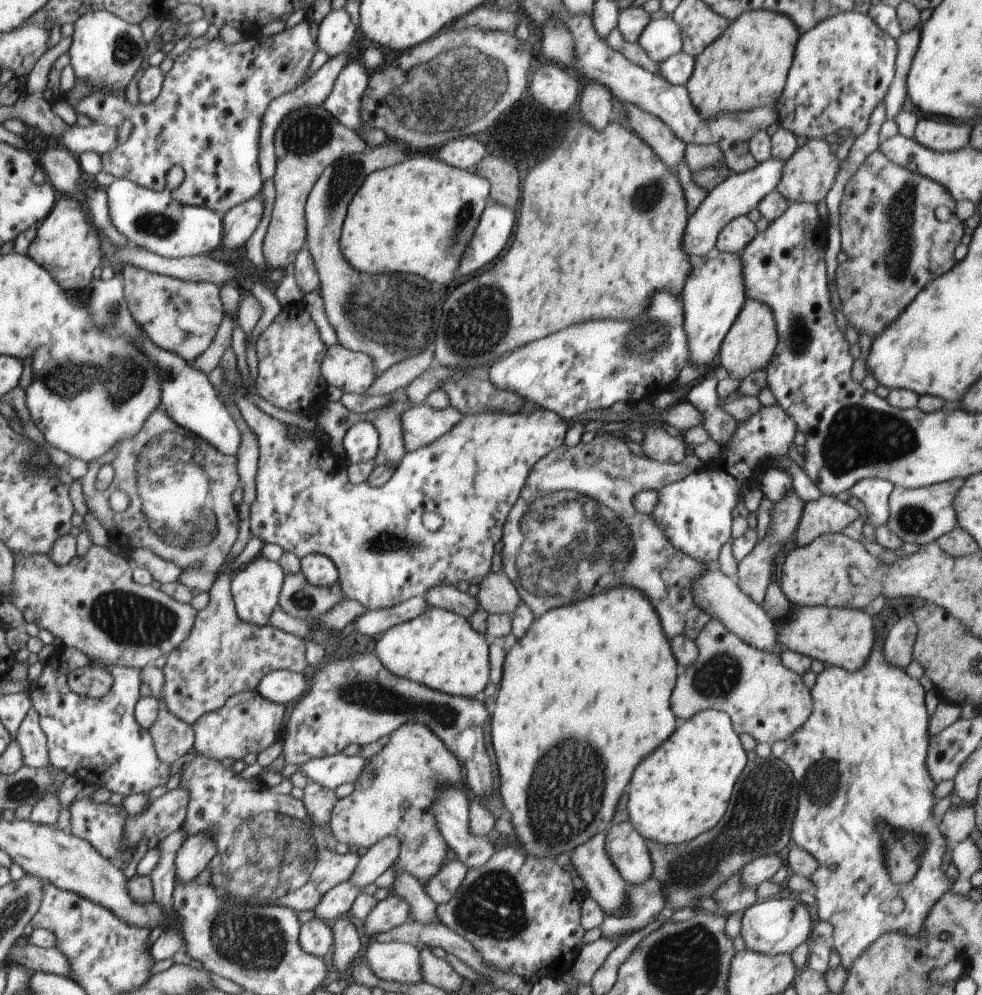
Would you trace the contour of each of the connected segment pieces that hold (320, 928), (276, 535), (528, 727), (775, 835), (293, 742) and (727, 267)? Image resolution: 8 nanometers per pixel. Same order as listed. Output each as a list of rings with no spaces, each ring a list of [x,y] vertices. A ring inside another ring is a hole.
[[[314,917],[299,928],[299,943],[304,952],[322,958],[332,948],[333,932],[331,924]]]
[[[232,348],[228,349],[219,362],[224,367],[224,378],[231,385],[235,386],[233,399],[240,410],[242,418],[246,424],[257,434],[259,444],[259,461],[255,476],[255,499],[248,508],[250,509],[250,532],[252,536],[258,536],[264,543],[276,543],[283,548],[284,552],[295,554],[299,559],[307,557],[309,554],[323,554],[328,556],[336,565],[339,572],[339,584],[341,585],[344,596],[354,599],[363,604],[367,609],[383,609],[403,603],[412,597],[424,597],[427,592],[438,585],[454,585],[464,580],[469,584],[479,584],[479,582],[490,572],[492,558],[494,558],[494,546],[501,540],[503,526],[505,525],[508,513],[514,506],[519,497],[524,483],[527,480],[531,468],[536,466],[540,459],[543,459],[550,451],[562,446],[565,442],[565,434],[569,429],[567,422],[560,418],[551,410],[542,408],[534,402],[524,399],[523,409],[515,413],[505,413],[504,411],[494,411],[464,415],[457,425],[454,425],[448,433],[443,434],[434,442],[420,447],[412,452],[407,452],[399,462],[396,470],[392,473],[390,480],[382,486],[371,487],[366,483],[352,484],[347,475],[347,467],[343,460],[336,456],[326,446],[318,444],[316,438],[309,439],[301,436],[301,433],[278,419],[270,417],[259,409],[250,398],[245,396],[241,388],[242,380],[236,368],[236,355]]]
[[[619,585],[602,594],[590,596],[580,602],[547,610],[542,616],[534,618],[529,629],[517,639],[512,648],[507,652],[503,664],[503,675],[499,684],[496,698],[496,708],[492,714],[491,734],[492,746],[496,753],[500,774],[500,794],[506,810],[512,814],[515,836],[514,844],[518,845],[525,853],[538,858],[556,857],[559,854],[570,854],[575,846],[590,840],[596,833],[606,833],[612,826],[611,820],[616,812],[620,797],[624,794],[626,786],[631,781],[634,768],[654,752],[670,734],[676,730],[676,718],[670,708],[670,694],[676,684],[678,670],[677,660],[670,650],[670,639],[665,635],[661,620],[648,597],[637,588]],[[600,766],[604,766],[604,786],[600,798]]]
[[[756,755],[748,759],[743,773],[734,785],[728,810],[713,829],[699,834],[688,843],[679,845],[665,845],[646,840],[653,864],[653,877],[662,883],[667,904],[675,910],[686,907],[696,908],[694,898],[711,896],[717,886],[723,885],[728,878],[735,876],[735,872],[741,871],[744,865],[770,853],[784,855],[792,845],[791,828],[797,809],[798,795],[799,786],[793,777],[793,772],[784,761],[772,755],[765,758]]]
[[[374,653],[354,654],[344,660],[326,663],[320,671],[307,669],[309,686],[306,694],[296,702],[284,729],[283,754],[286,763],[303,765],[309,760],[344,752],[350,744],[366,746],[378,742],[382,736],[390,736],[398,726],[406,721],[420,721],[428,725],[438,738],[452,751],[461,766],[466,768],[466,784],[476,796],[490,796],[494,792],[492,780],[492,764],[484,747],[484,724],[488,718],[488,710],[484,707],[482,697],[453,697],[432,689],[423,684],[392,674],[380,662]]]
[[[711,253],[702,266],[692,268],[682,294],[683,327],[689,338],[689,363],[709,365],[719,353],[720,345],[738,318],[747,299],[743,279],[743,262],[739,253]]]

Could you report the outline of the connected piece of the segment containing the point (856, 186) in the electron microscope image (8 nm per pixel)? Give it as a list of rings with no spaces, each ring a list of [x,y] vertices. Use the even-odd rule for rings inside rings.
[[[880,150],[869,154],[864,164],[850,177],[839,204],[841,250],[846,254],[847,261],[837,266],[835,280],[842,314],[859,335],[867,334],[874,340],[929,282],[958,264],[954,259],[954,250],[964,236],[964,222],[953,212],[955,206],[956,201],[945,186],[897,165]],[[938,206],[951,210],[947,222],[938,220],[934,215]]]

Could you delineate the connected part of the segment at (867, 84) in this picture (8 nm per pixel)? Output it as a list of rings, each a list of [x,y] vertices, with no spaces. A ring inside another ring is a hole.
[[[843,12],[823,19],[814,28],[800,34],[795,44],[784,90],[775,102],[778,124],[792,134],[804,138],[824,139],[834,132],[852,133],[856,138],[868,128],[872,111],[883,98],[895,75],[897,39],[884,32],[867,14]]]

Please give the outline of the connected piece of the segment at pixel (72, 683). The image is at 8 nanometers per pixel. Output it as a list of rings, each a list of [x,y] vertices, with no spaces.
[[[94,544],[84,556],[74,557],[67,565],[56,564],[48,553],[15,556],[11,589],[7,598],[3,599],[22,611],[25,623],[36,623],[60,638],[62,645],[77,648],[92,658],[90,664],[68,673],[68,687],[80,696],[95,699],[109,692],[113,676],[107,667],[120,665],[142,669],[148,662],[174,652],[191,636],[198,618],[197,610],[190,603],[181,603],[152,585],[138,584],[133,579],[134,567],[124,555],[114,554],[108,547]]]

